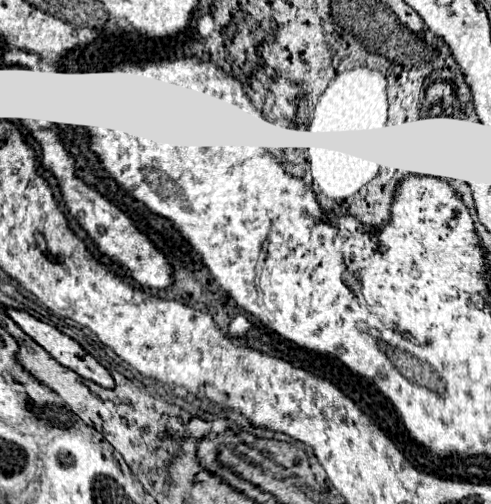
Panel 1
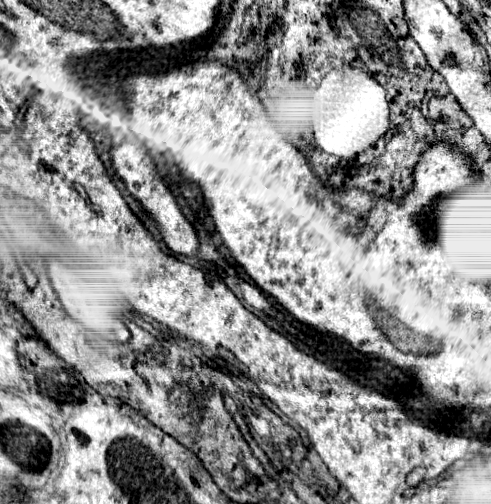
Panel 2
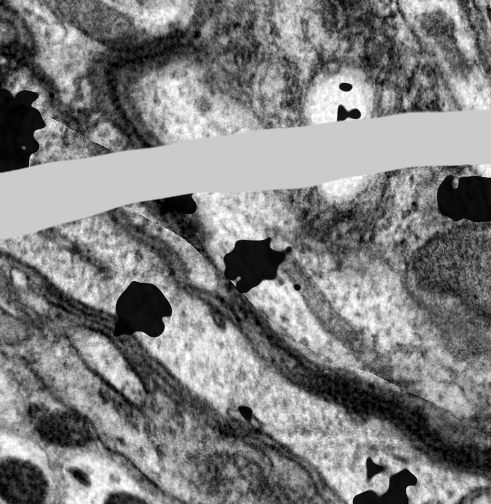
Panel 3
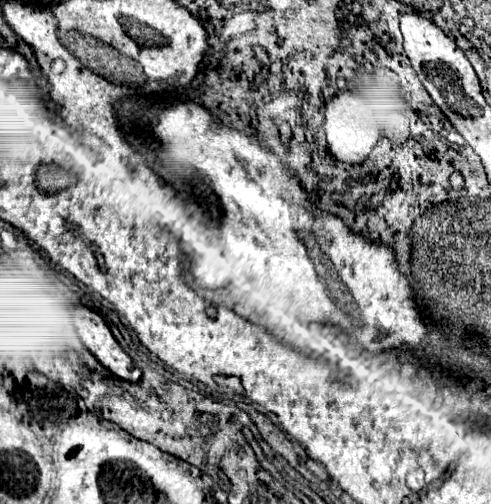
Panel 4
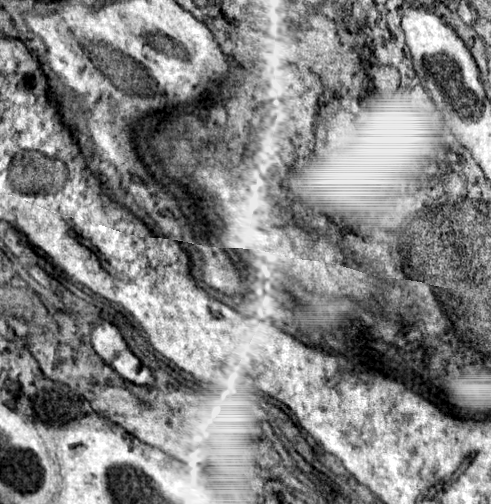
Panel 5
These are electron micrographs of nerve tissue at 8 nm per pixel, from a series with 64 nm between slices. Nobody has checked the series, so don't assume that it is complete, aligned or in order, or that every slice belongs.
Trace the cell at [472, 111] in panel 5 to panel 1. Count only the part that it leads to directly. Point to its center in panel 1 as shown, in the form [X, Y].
[447, 5]

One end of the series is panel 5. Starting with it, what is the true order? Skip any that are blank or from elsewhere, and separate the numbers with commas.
5, 4, 3, 2, 1

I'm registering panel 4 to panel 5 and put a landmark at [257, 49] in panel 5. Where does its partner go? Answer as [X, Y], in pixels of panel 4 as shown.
[252, 29]

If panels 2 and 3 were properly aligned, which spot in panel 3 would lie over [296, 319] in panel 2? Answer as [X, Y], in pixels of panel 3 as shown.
[309, 369]

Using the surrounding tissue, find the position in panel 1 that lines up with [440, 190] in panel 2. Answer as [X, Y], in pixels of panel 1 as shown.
[427, 233]

